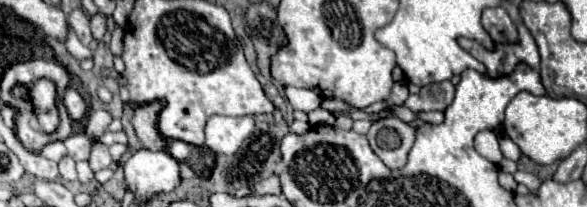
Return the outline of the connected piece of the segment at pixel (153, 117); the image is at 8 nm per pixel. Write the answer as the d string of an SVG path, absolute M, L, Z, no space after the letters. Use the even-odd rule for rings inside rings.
M156 100L152 104L142 104L136 106L132 110L132 128L138 136L138 142L142 144L142 148L148 150L168 150L168 140L158 132L156 120L158 120L158 112L162 110L162 104Z

